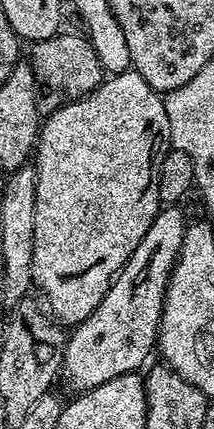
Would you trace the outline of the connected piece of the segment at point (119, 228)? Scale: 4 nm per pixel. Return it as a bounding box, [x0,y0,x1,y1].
[32,69,170,325]

